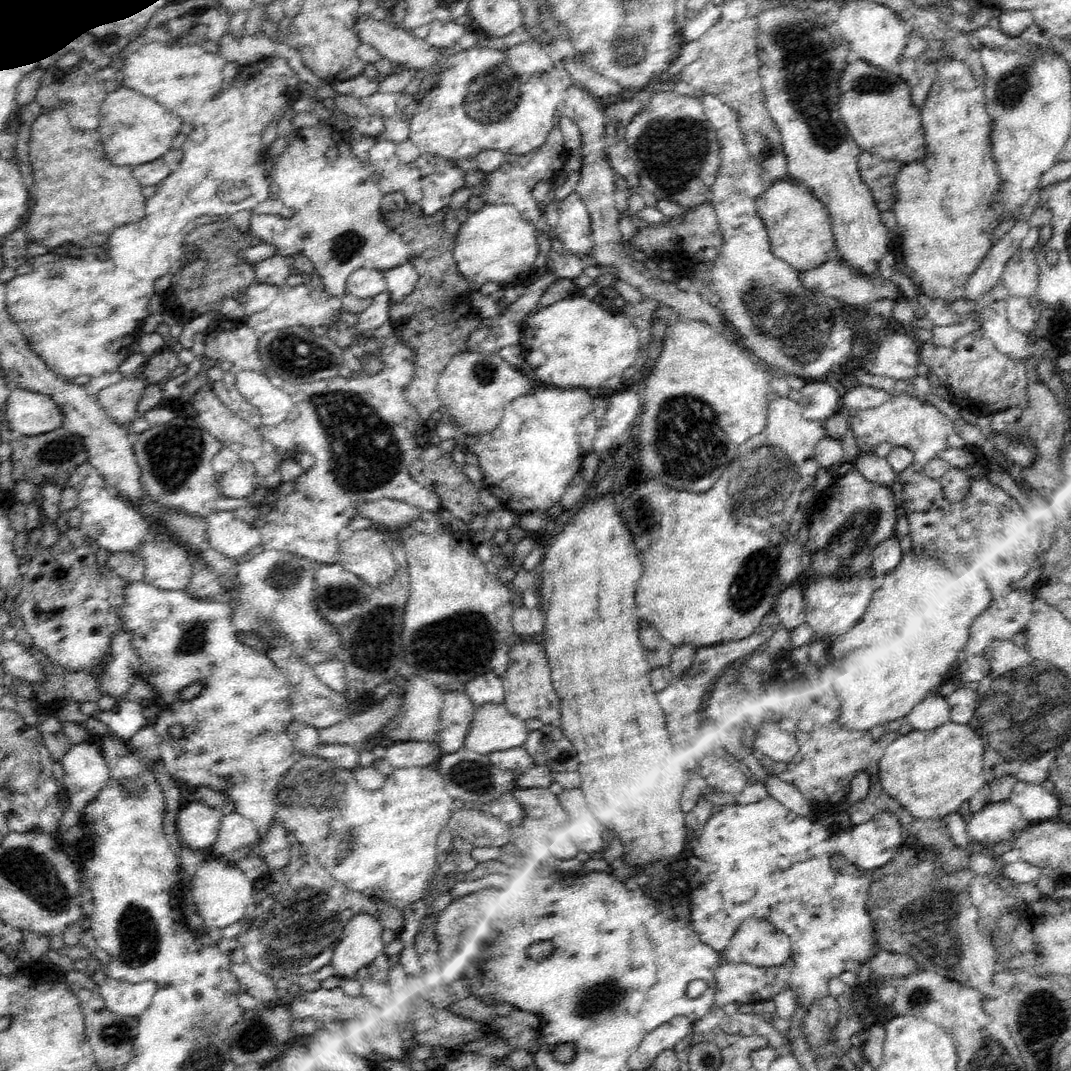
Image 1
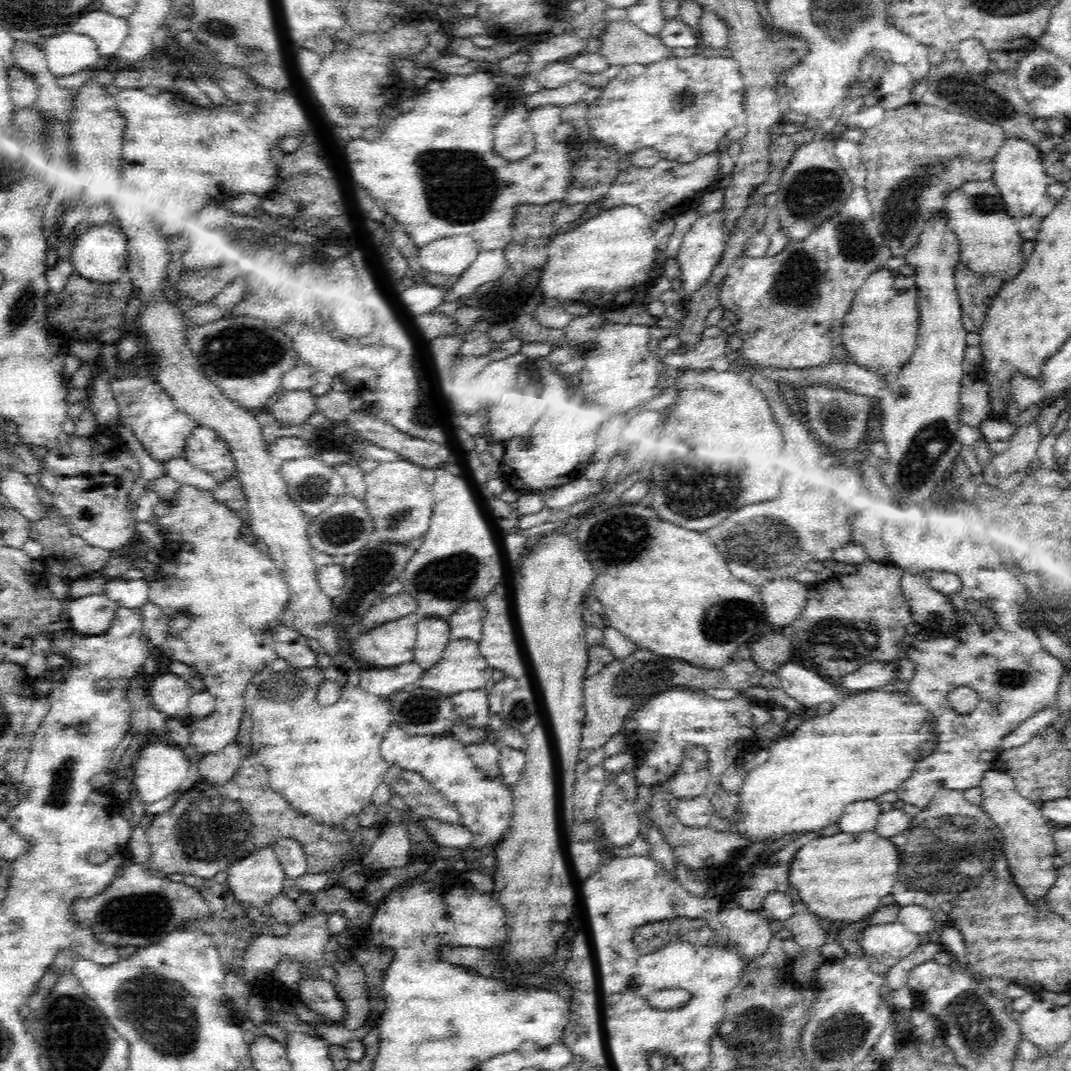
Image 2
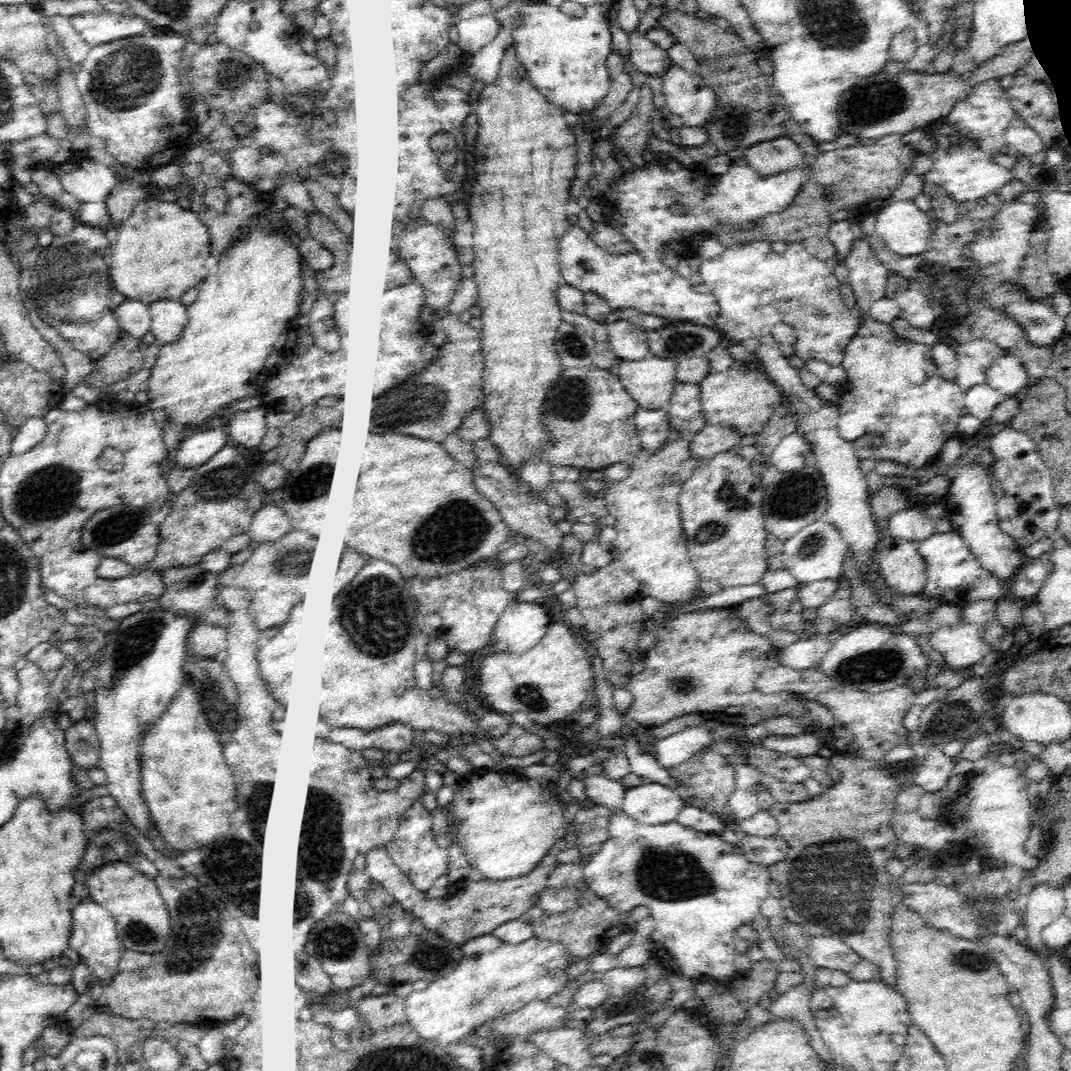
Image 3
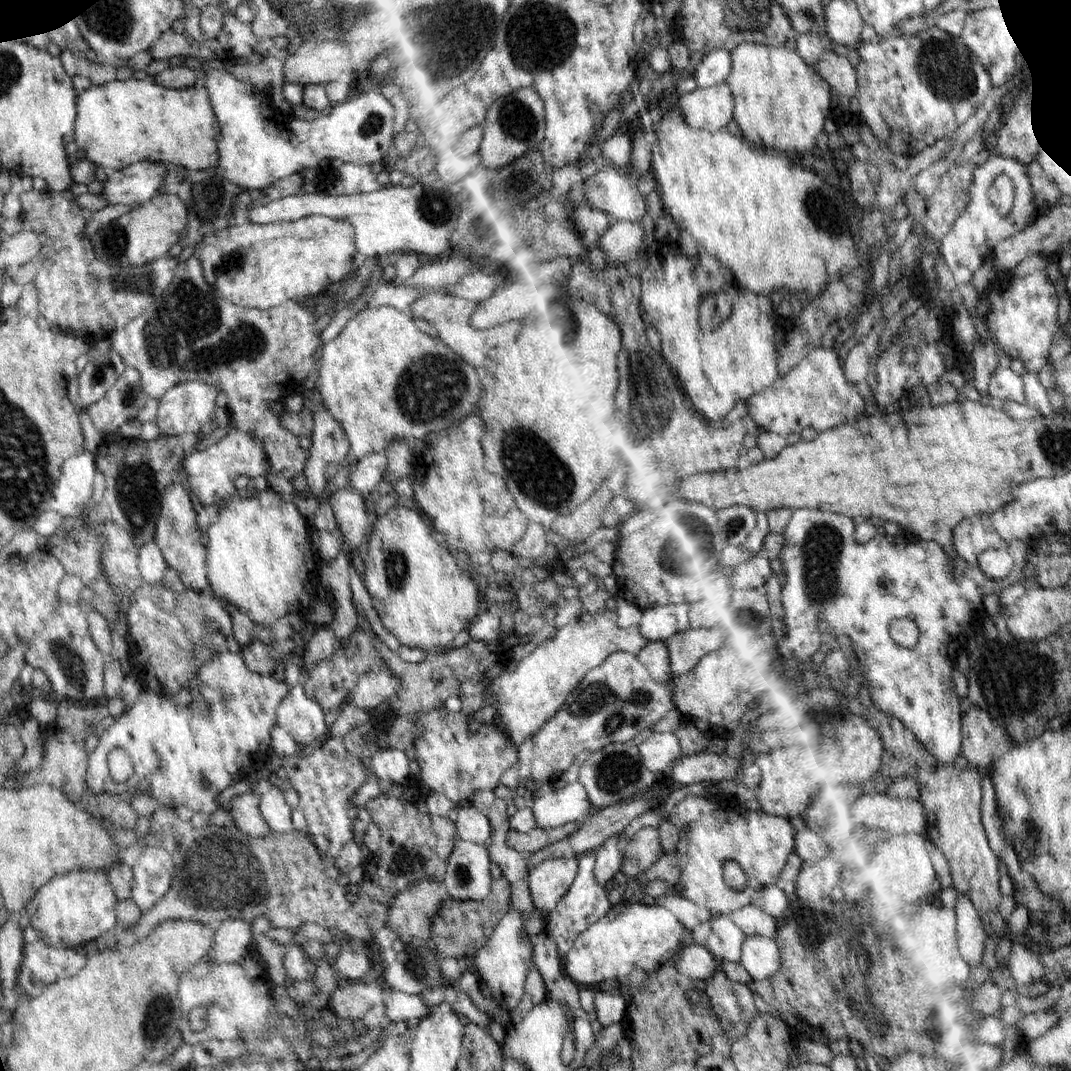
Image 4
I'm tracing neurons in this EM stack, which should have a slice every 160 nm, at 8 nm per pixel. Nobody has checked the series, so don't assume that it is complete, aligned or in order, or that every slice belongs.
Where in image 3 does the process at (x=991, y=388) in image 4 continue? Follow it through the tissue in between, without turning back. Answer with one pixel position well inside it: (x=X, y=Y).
(x=470, y=33)

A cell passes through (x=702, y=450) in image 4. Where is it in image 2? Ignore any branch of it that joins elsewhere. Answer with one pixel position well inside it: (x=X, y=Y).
(x=610, y=697)

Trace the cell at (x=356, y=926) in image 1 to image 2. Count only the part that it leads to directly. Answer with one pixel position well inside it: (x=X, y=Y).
(x=261, y=877)

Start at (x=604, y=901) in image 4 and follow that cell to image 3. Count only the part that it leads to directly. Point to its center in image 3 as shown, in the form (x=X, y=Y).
(x=953, y=576)

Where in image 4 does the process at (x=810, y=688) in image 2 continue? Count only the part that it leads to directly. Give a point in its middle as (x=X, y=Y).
(x=622, y=240)

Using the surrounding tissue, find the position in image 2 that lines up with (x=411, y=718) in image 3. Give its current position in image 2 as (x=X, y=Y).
(x=668, y=372)

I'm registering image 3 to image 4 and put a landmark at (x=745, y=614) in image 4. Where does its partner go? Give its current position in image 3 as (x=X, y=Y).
(x=669, y=350)

